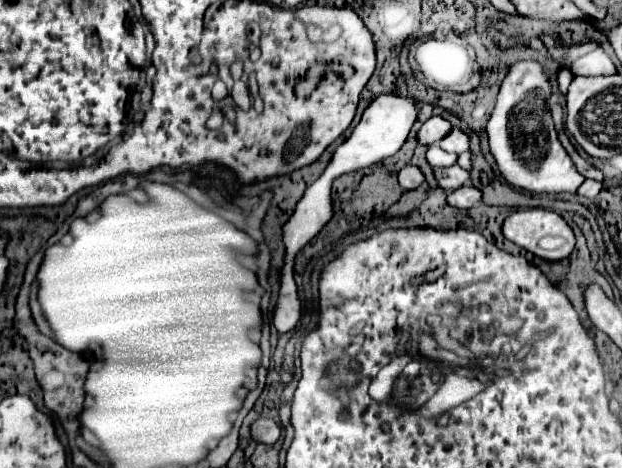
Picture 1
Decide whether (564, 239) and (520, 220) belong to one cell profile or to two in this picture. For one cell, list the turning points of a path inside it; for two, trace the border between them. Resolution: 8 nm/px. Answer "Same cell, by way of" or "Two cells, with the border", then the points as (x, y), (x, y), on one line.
Same cell, by way of (566, 235), (544, 232)

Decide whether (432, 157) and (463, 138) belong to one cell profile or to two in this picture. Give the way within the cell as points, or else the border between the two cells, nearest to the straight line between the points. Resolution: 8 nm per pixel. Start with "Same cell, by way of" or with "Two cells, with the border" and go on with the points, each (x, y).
Two cells, with the border (438, 143), (441, 149), (444, 149), (449, 153), (456, 153), (458, 156)

